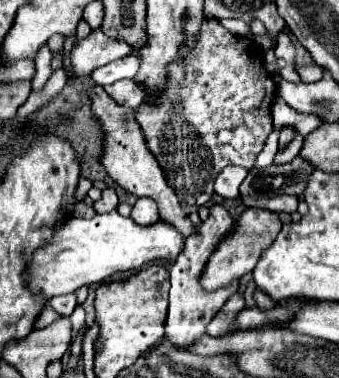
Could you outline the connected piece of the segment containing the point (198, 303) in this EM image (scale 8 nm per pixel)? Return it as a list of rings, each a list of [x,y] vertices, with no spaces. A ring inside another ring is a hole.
[[[212,205],[210,207],[210,215],[206,221],[202,221],[200,225],[196,225],[196,231],[186,239],[186,247],[184,253],[180,253],[180,257],[174,261],[172,269],[170,269],[170,309],[168,309],[168,319],[164,323],[166,327],[166,339],[176,345],[176,347],[190,347],[194,345],[202,335],[206,335],[206,327],[208,323],[216,317],[216,313],[220,311],[220,307],[236,293],[238,289],[238,281],[236,285],[230,285],[228,289],[218,289],[212,293],[204,293],[198,285],[198,277],[204,269],[204,261],[208,261],[208,257],[214,253],[216,249],[216,241],[220,241],[220,237],[224,235],[224,229],[228,229],[228,225],[232,225],[232,215],[226,211],[224,205]]]

